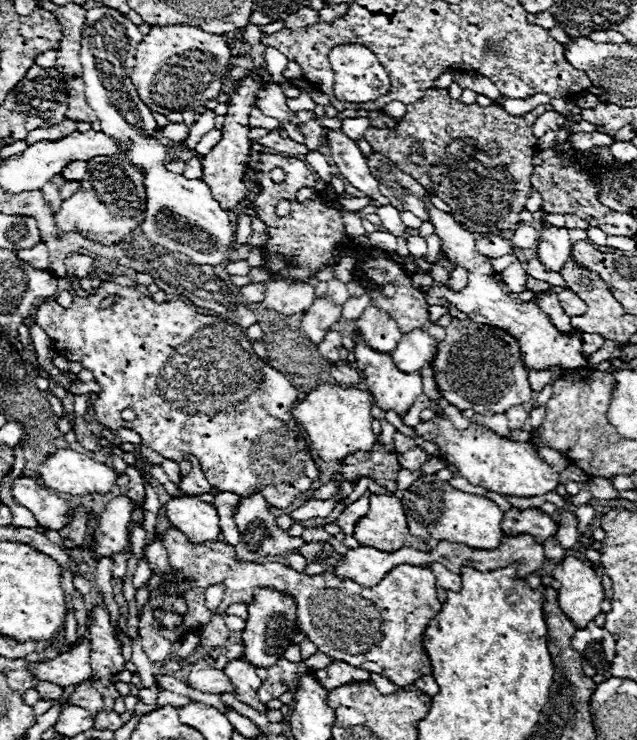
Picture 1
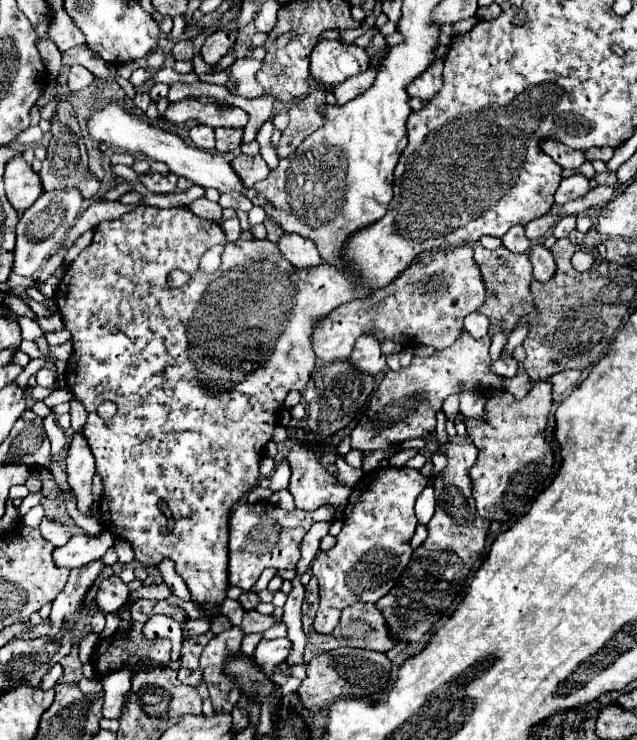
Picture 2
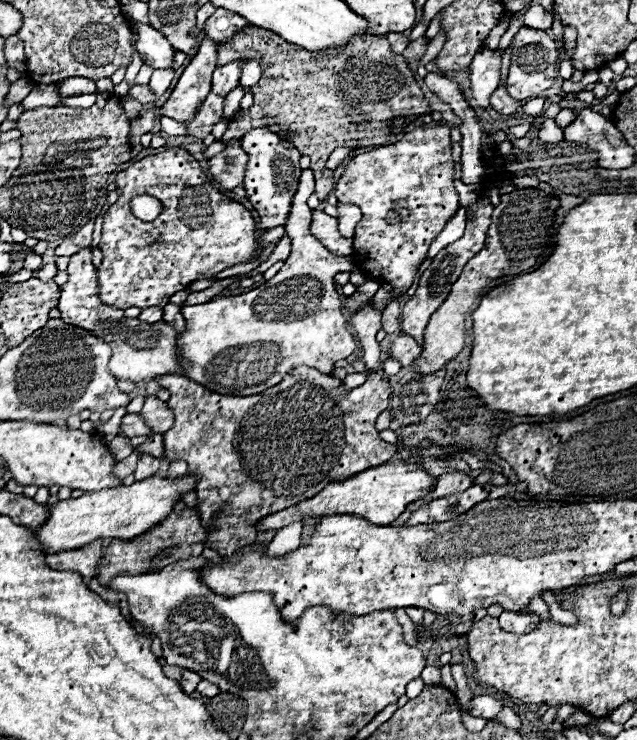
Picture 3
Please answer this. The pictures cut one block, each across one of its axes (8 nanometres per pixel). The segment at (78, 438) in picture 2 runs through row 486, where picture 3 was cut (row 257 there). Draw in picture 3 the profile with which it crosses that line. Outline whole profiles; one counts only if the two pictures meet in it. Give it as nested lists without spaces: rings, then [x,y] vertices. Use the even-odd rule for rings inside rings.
[[[84,248],[80,252],[76,252],[74,256],[70,256],[70,264],[68,264],[68,282],[62,286],[62,296],[58,302],[58,310],[62,314],[64,322],[70,322],[74,326],[82,326],[86,330],[90,330],[90,334],[94,334],[96,338],[102,338],[104,342],[110,344],[112,348],[112,358],[108,362],[108,370],[118,378],[118,380],[134,380],[134,382],[148,382],[156,376],[164,376],[164,374],[174,374],[180,370],[180,360],[176,354],[176,336],[178,332],[168,326],[166,322],[140,322],[138,318],[118,318],[118,312],[122,310],[114,310],[112,306],[102,306],[100,298],[98,298],[98,274],[92,266],[92,248]]]

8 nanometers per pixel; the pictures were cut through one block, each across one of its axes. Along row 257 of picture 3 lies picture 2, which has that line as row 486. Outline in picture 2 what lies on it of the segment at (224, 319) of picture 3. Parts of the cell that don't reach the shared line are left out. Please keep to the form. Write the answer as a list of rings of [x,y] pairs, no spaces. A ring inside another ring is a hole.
[[[290,456],[290,494],[294,496],[294,502],[300,510],[316,510],[324,504],[346,504],[348,496],[352,492],[350,486],[338,486],[336,478],[326,472],[322,464],[314,456],[306,456],[308,460],[300,460],[296,456]]]

